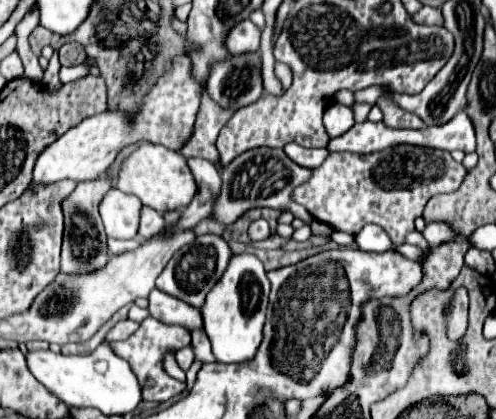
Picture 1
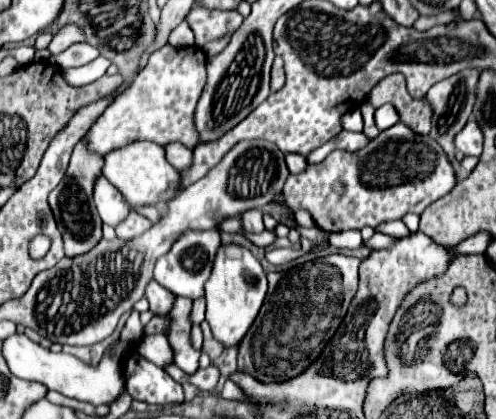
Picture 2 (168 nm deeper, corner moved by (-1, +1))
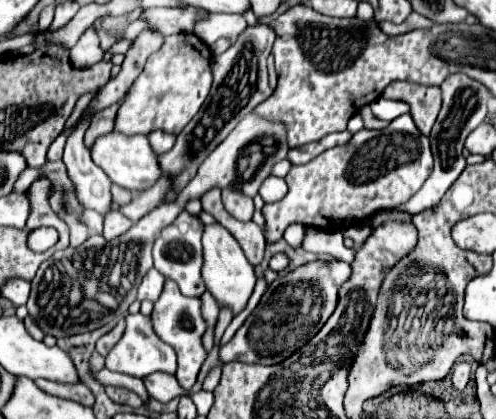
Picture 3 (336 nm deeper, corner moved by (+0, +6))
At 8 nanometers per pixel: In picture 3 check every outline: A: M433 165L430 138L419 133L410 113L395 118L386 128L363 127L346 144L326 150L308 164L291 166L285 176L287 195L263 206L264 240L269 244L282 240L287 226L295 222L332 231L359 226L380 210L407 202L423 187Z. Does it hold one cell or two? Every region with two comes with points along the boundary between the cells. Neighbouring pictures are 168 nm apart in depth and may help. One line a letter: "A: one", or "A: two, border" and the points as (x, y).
A: one

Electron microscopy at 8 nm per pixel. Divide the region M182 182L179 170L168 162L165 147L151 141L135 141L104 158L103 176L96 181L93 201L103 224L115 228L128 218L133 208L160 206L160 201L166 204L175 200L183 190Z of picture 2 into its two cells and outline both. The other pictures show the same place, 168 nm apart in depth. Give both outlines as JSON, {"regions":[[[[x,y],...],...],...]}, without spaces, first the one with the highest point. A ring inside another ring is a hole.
{"regions":[[[[135,141],[134,144],[116,149],[104,158],[103,176],[122,193],[131,208],[160,206],[175,200],[183,190],[183,176],[168,162],[165,147],[151,141]]],[[[104,176],[96,181],[93,201],[103,224],[110,225],[112,228],[125,221],[132,210],[131,205],[126,202],[122,193],[110,184],[110,181]]]]}

